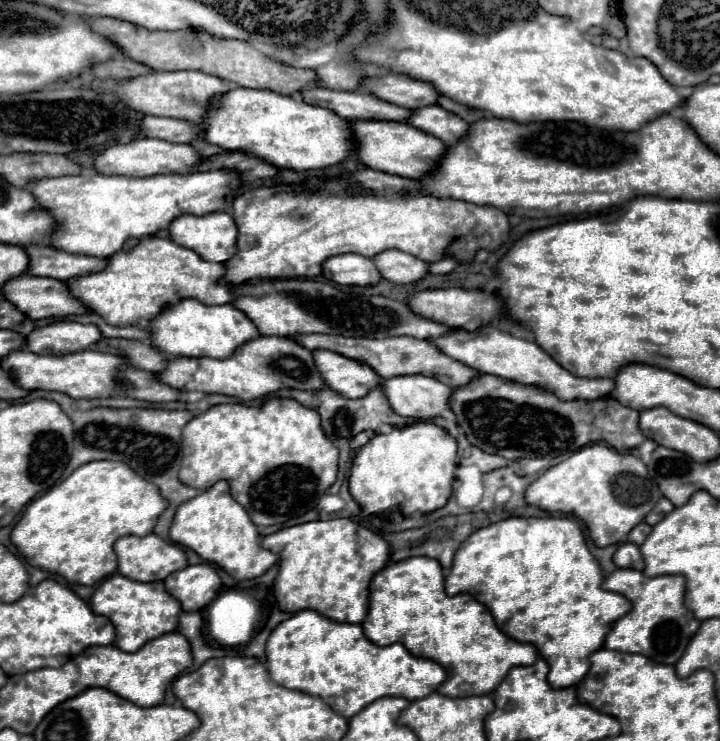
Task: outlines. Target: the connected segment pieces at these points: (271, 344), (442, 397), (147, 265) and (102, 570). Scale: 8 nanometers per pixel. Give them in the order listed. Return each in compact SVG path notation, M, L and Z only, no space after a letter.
M258 336L256 340L248 340L248 344L244 344L244 348L236 348L236 352L228 356L228 360L212 360L212 358L168 360L166 368L156 374L156 380L176 390L226 394L240 400L254 400L270 392L276 392L278 388L298 388L298 390L324 388L324 382L320 380L320 374L312 360L312 352L282 336Z
M422 374L382 378L380 388L384 390L388 404L396 414L416 420L440 416L440 412L448 408L452 394L450 386Z
M146 236L130 250L120 250L106 258L106 268L100 272L90 272L88 276L74 276L72 280L64 280L66 288L72 292L76 300L80 300L90 312L102 316L108 324L126 326L126 324L142 324L144 320L154 318L166 304L176 304L184 298L194 298L204 304L228 304L232 302L230 284L220 284L218 278L224 276L224 266L202 260L196 252L174 244L170 238Z
M98 460L80 466L66 480L50 488L46 494L34 498L26 506L10 538L18 546L20 554L28 560L28 564L48 572L56 572L72 584L92 586L116 572L118 562L112 548L114 542L126 534L134 534L134 536L150 534L164 508L168 508L168 500L160 496L160 490L152 482L132 472L128 464L114 462L114 460Z

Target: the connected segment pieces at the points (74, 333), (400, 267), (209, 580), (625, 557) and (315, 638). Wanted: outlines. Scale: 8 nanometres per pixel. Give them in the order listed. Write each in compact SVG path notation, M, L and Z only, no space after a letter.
M58 320L42 328L34 328L26 336L26 350L36 354L70 354L94 346L102 338L92 324Z
M396 248L378 252L370 258L376 264L376 270L382 278L396 282L396 284L408 284L418 282L428 274L428 264L420 258L414 258L412 254L400 252Z
M196 564L174 572L164 580L164 584L166 590L176 600L180 600L186 612L202 610L204 606L208 606L214 596L218 596L222 586L218 572L210 564Z
M624 542L616 554L614 554L614 564L618 568L634 568L634 570L644 570L644 560L640 554L640 548L632 542Z
M316 610L296 612L276 626L266 644L266 664L276 684L320 696L344 718L352 718L382 696L424 698L436 692L448 676L440 664L412 656L404 644L376 646L364 636L360 624L340 624Z

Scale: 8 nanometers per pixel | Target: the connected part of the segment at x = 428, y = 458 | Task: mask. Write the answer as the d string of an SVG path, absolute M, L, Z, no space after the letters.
M414 422L404 428L394 428L390 434L374 436L366 446L356 452L350 470L350 494L368 514L383 516L398 506L402 508L402 514L428 514L448 502L452 494L456 464L456 440L444 428L432 422Z

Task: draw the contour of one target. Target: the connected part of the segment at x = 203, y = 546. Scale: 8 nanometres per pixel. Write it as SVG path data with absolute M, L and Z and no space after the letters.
M226 480L216 482L212 488L204 490L196 498L180 504L170 526L172 542L192 548L200 558L210 564L218 564L236 580L250 580L262 576L276 564L276 554L260 546L260 534L256 524L252 524L248 512L232 498Z

